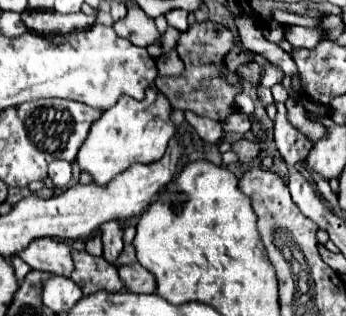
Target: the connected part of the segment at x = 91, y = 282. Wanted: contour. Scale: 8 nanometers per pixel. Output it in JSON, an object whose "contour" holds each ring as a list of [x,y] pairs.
{"contour":[[[72,250],[72,260],[74,260],[72,280],[82,288],[86,296],[100,290],[106,290],[106,292],[122,290],[118,270],[110,266],[104,258],[90,256],[88,252]]]}

